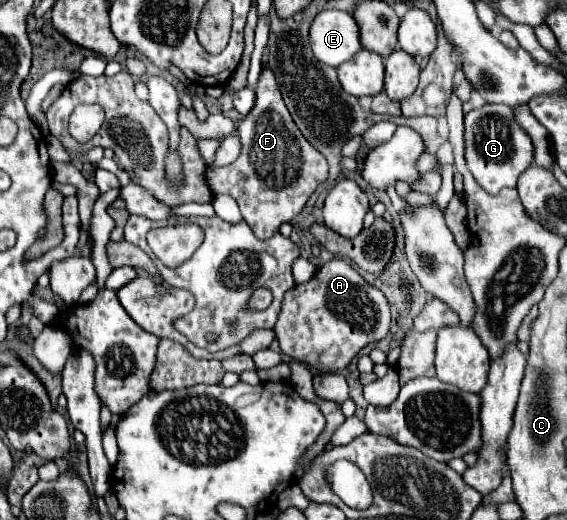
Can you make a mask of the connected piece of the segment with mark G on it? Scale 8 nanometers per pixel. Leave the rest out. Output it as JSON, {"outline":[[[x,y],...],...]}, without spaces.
{"outline":[[[485,104],[465,114],[465,160],[477,184],[495,196],[501,188],[515,188],[519,174],[531,166],[533,142],[517,126],[509,106]]]}

